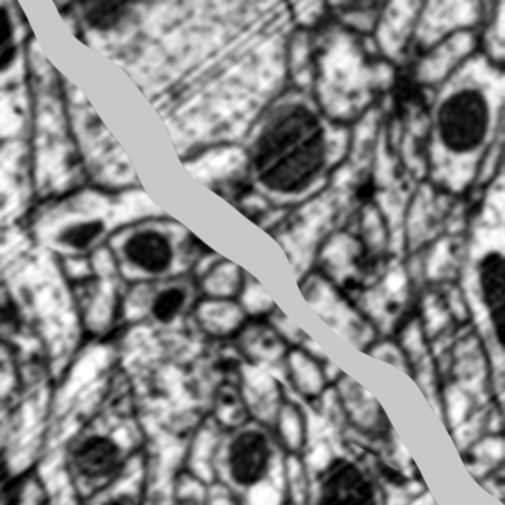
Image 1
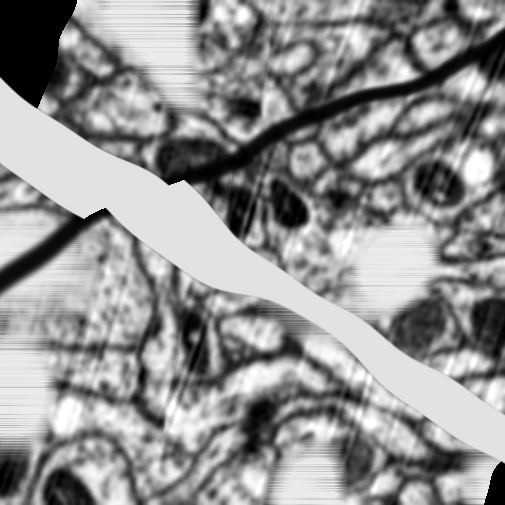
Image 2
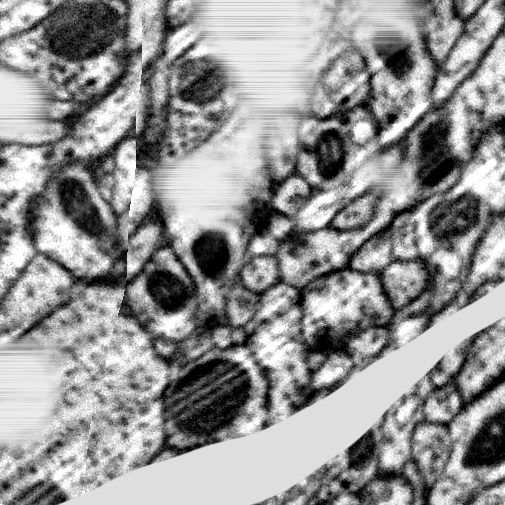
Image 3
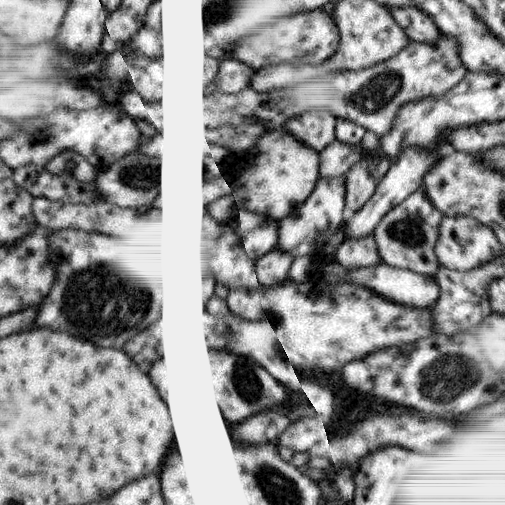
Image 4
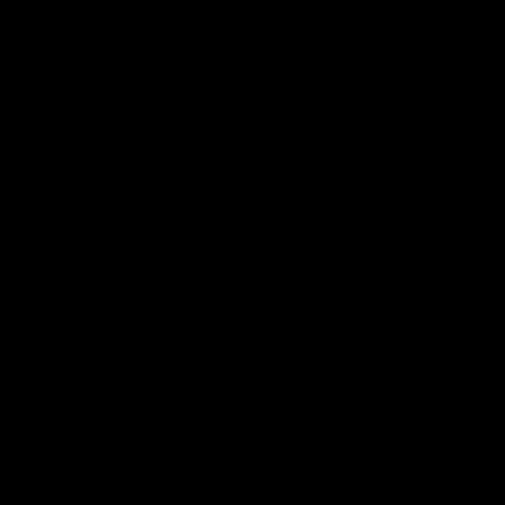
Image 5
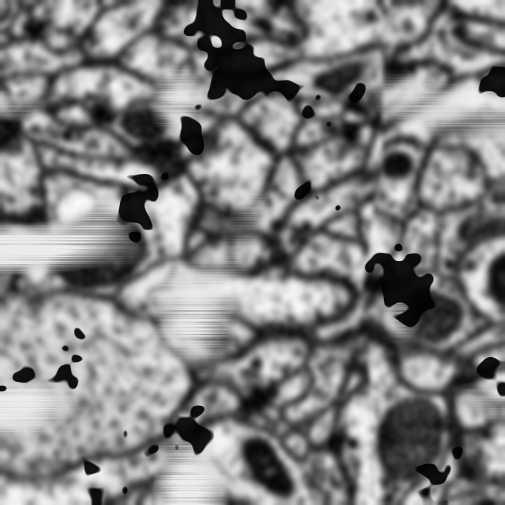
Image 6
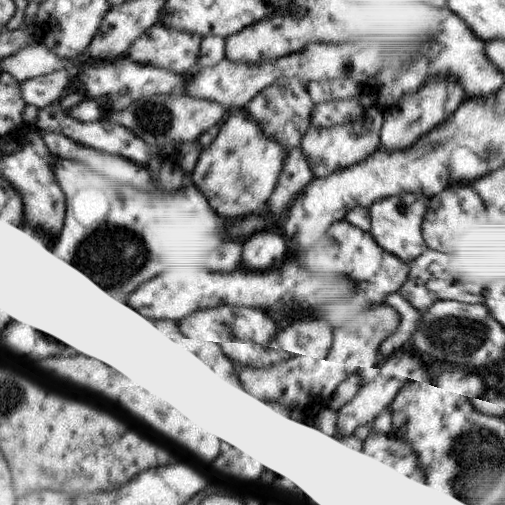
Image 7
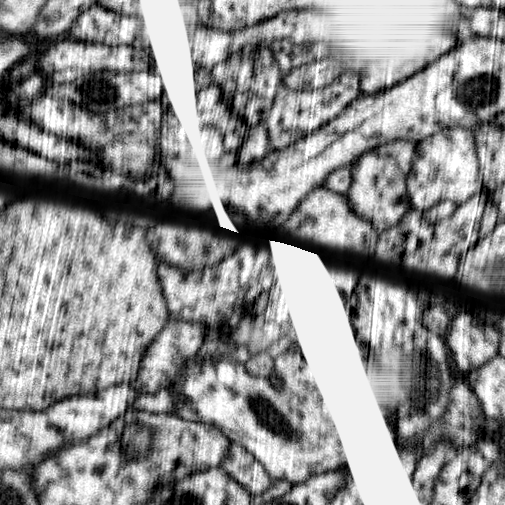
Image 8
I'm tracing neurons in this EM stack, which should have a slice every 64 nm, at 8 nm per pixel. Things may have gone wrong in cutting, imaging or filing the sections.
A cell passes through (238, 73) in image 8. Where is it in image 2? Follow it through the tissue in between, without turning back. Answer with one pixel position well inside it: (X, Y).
(436, 47)

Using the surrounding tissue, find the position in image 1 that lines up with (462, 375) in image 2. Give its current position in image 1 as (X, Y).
(52, 504)

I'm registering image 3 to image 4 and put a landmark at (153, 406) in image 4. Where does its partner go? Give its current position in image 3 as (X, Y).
(131, 331)

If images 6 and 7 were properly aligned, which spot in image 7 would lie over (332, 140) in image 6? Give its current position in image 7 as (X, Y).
(343, 126)

